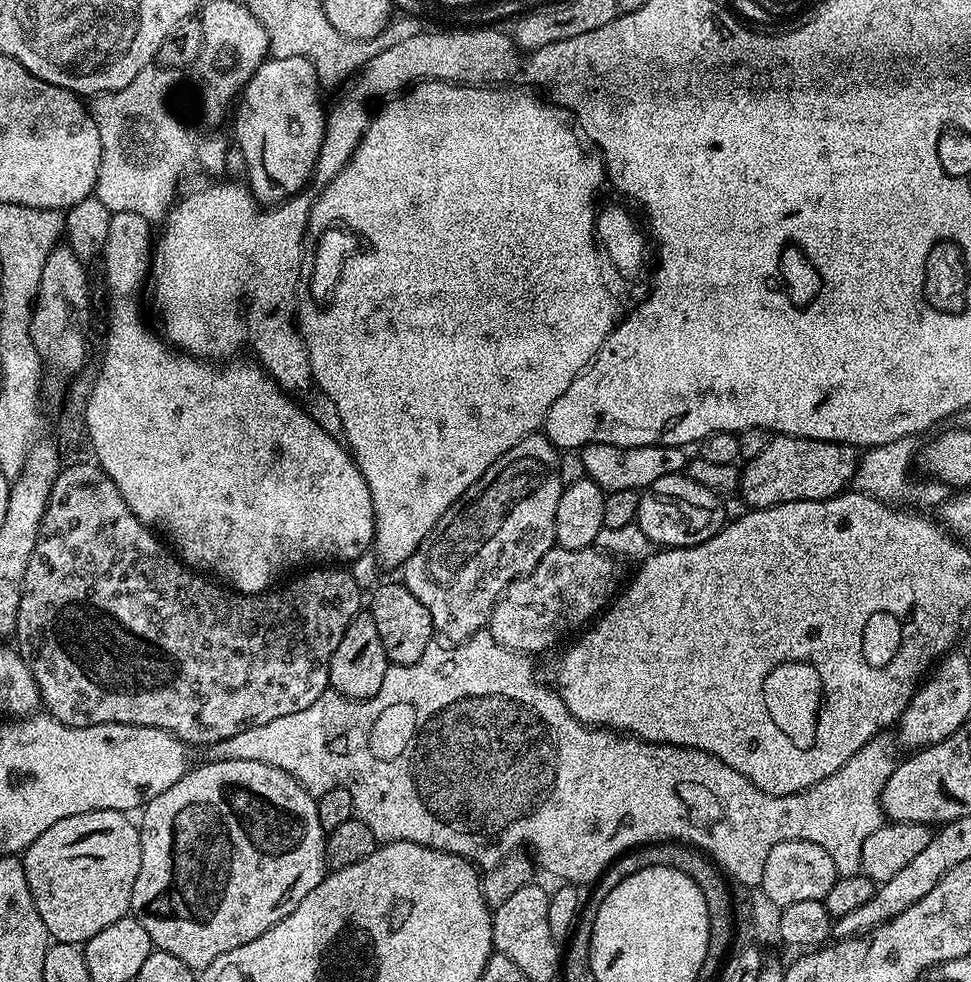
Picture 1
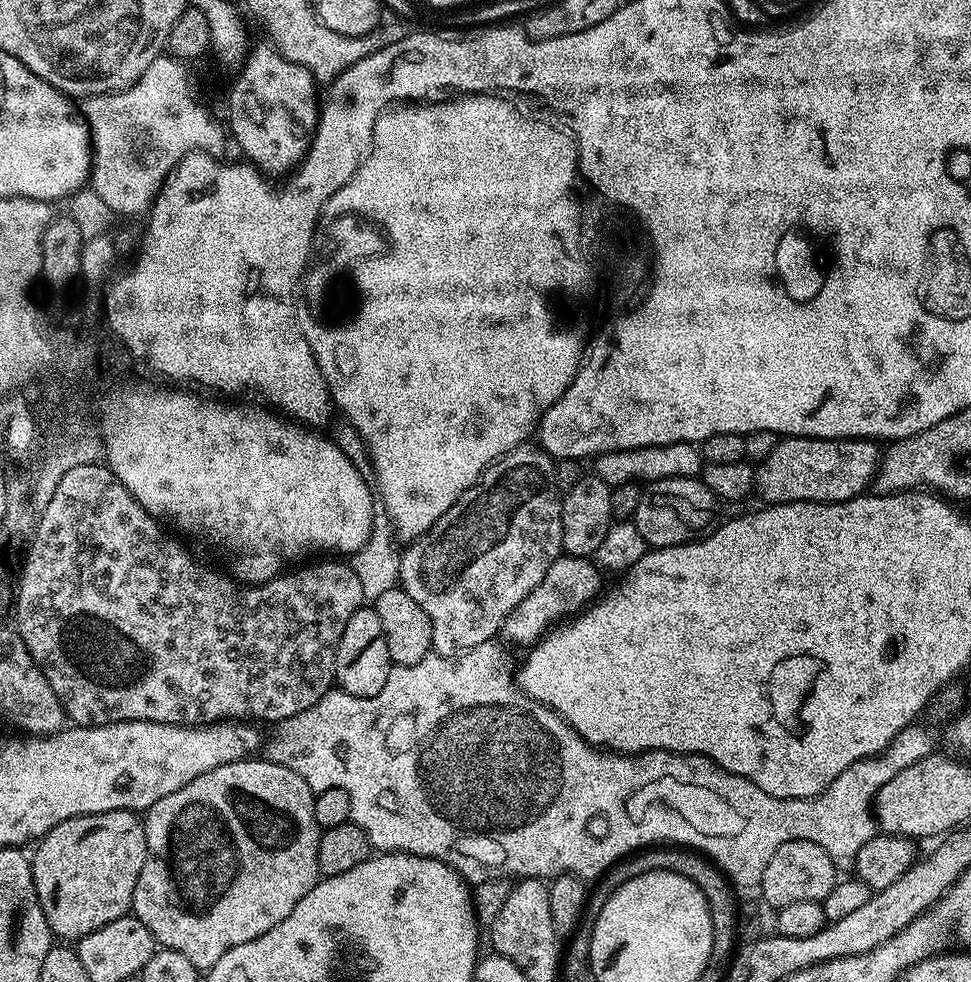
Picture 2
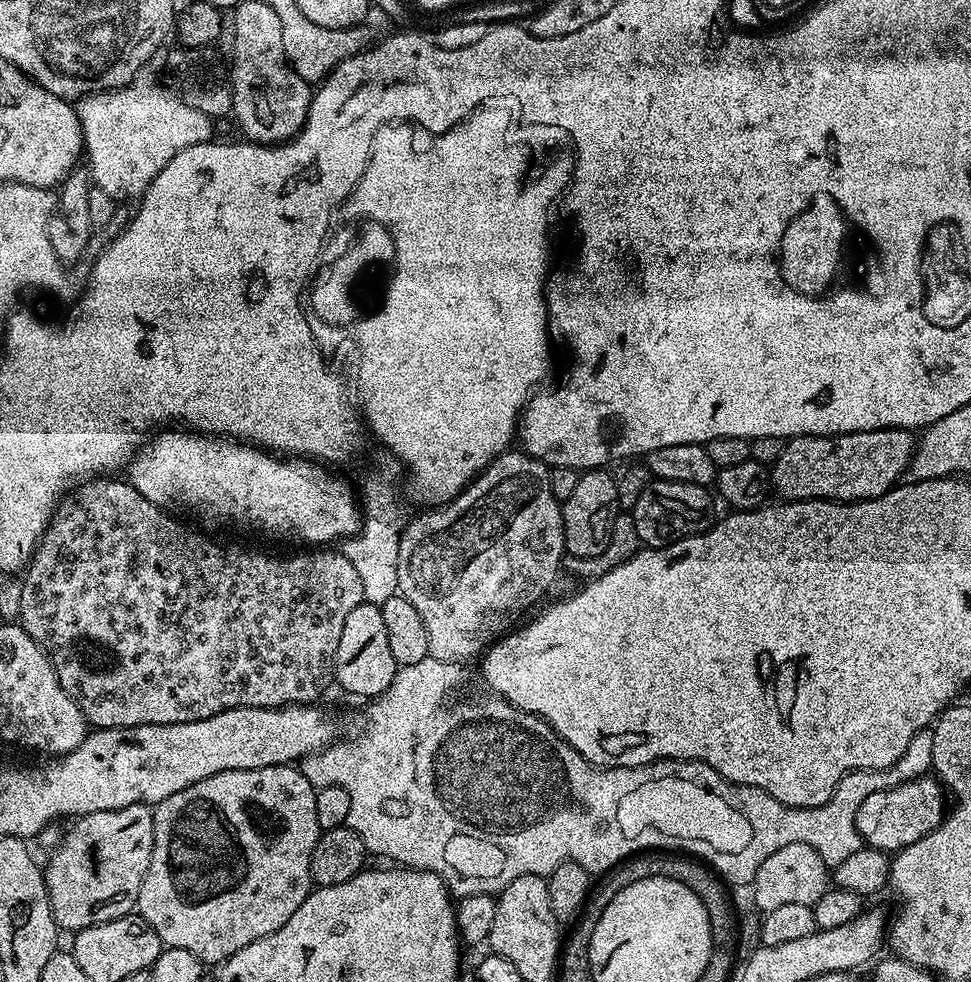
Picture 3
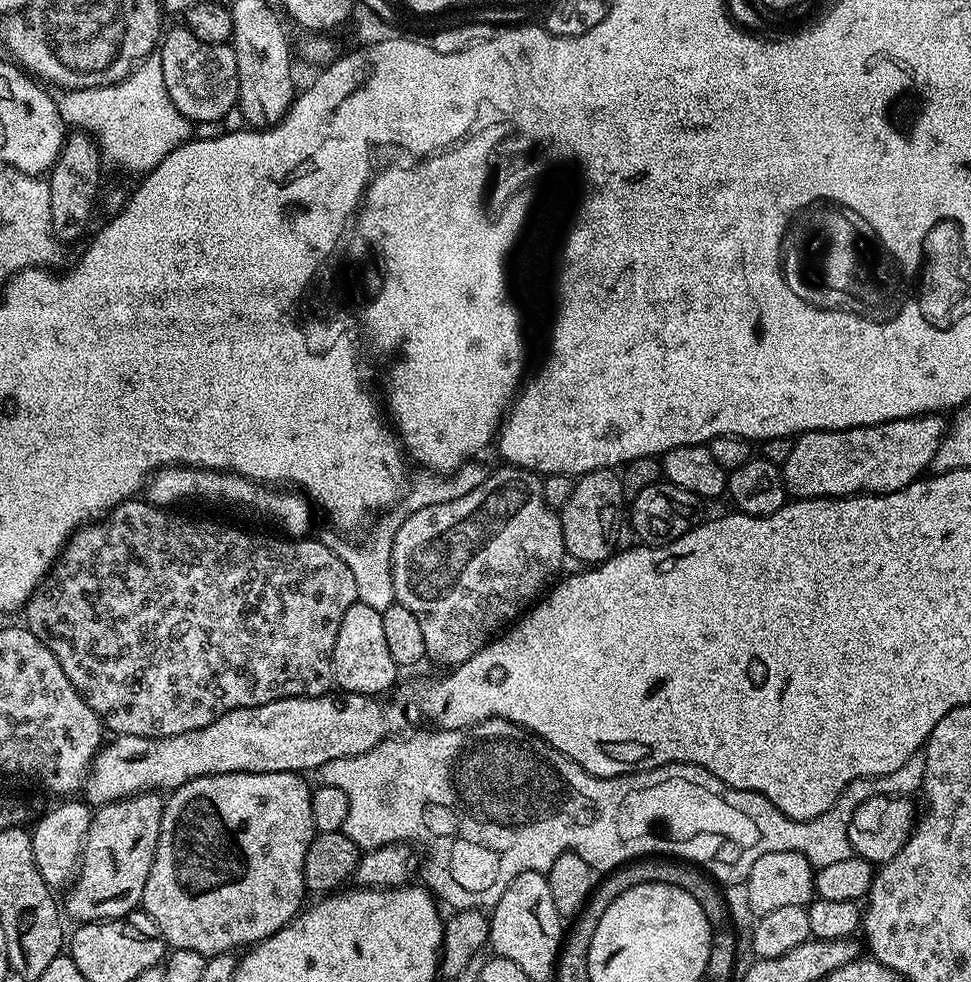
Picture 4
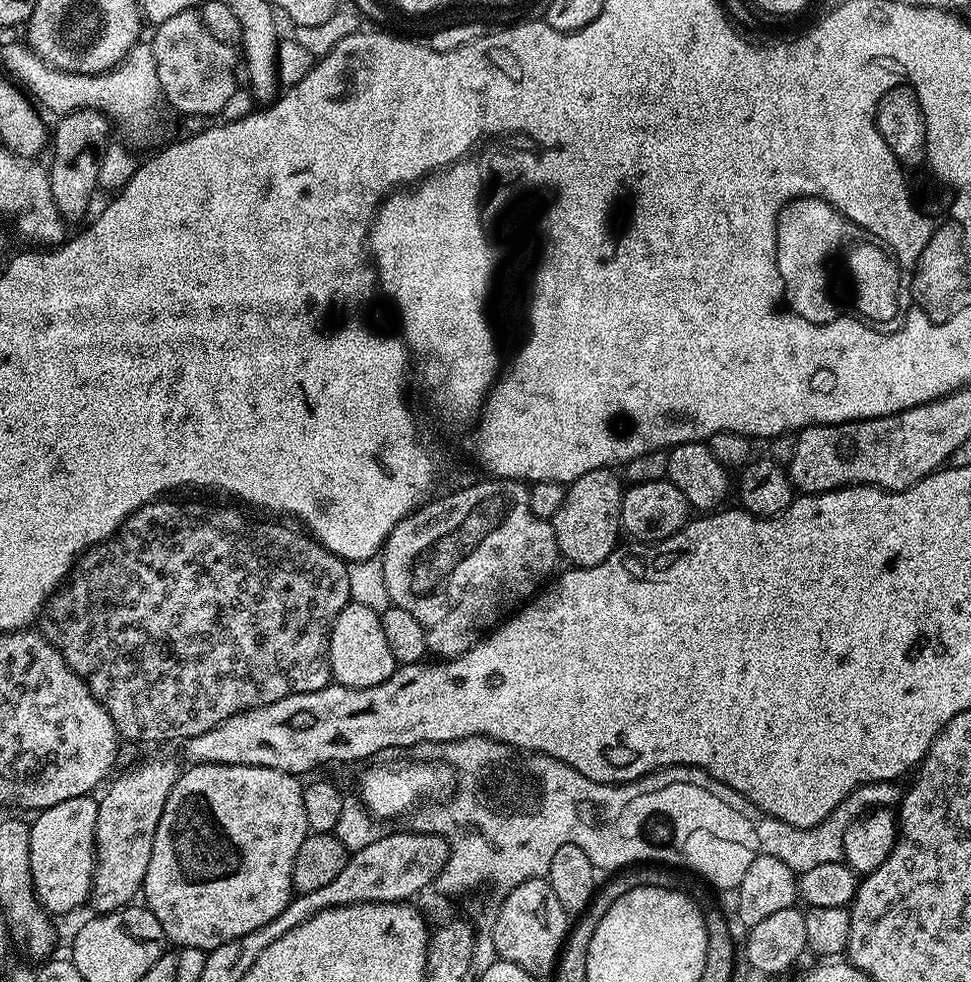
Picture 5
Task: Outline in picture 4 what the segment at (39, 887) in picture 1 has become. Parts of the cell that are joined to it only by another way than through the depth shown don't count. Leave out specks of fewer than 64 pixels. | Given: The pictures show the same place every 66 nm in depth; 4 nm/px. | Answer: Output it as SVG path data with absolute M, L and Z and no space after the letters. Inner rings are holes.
M153 790L99 805L93 811L76 875L67 889L68 897L62 900L69 921L96 924L99 920L117 920L141 907L158 846L164 802L165 797Z

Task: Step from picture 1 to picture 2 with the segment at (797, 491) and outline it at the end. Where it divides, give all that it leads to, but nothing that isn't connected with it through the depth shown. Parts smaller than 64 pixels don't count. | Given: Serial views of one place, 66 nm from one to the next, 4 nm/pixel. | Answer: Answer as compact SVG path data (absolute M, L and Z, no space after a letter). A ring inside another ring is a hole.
M809 436L781 439L770 458L759 461L754 488L765 505L814 502L837 504L865 495L880 469L882 448L875 440L823 440Z

